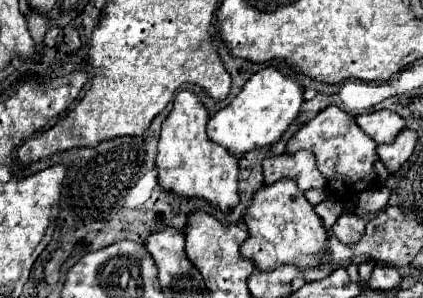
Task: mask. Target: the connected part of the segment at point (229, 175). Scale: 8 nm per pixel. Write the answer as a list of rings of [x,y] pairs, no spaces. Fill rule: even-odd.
[[[181,90],[173,102],[173,110],[161,128],[157,168],[159,184],[167,186],[175,194],[183,196],[201,196],[221,210],[229,210],[239,202],[237,184],[239,184],[239,158],[233,156],[227,148],[213,142],[207,132],[209,112],[199,96],[191,90]]]

